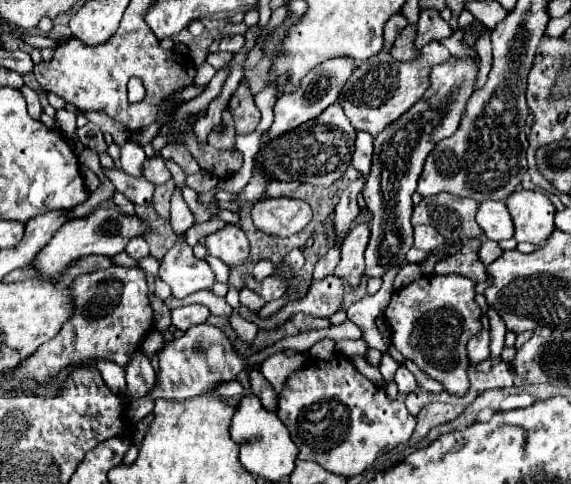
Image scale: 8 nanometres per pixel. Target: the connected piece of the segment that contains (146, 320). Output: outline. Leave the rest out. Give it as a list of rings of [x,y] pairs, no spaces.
[[[110,266],[106,270],[82,274],[74,278],[70,290],[76,300],[74,316],[62,326],[54,340],[42,344],[42,348],[38,348],[30,360],[20,364],[16,370],[18,378],[32,376],[38,382],[44,382],[50,374],[60,372],[70,364],[84,364],[80,360],[90,358],[106,358],[126,366],[130,354],[136,350],[138,340],[152,328],[152,308],[148,302],[146,272],[142,268]]]

